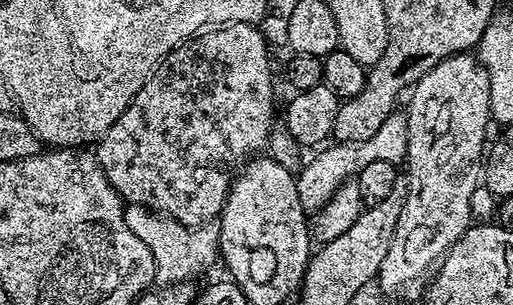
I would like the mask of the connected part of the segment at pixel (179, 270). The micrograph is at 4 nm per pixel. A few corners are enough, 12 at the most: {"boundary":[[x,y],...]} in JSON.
{"boundary":[[129,202],[124,225],[154,255],[155,282],[219,260],[219,220],[188,226]]}

